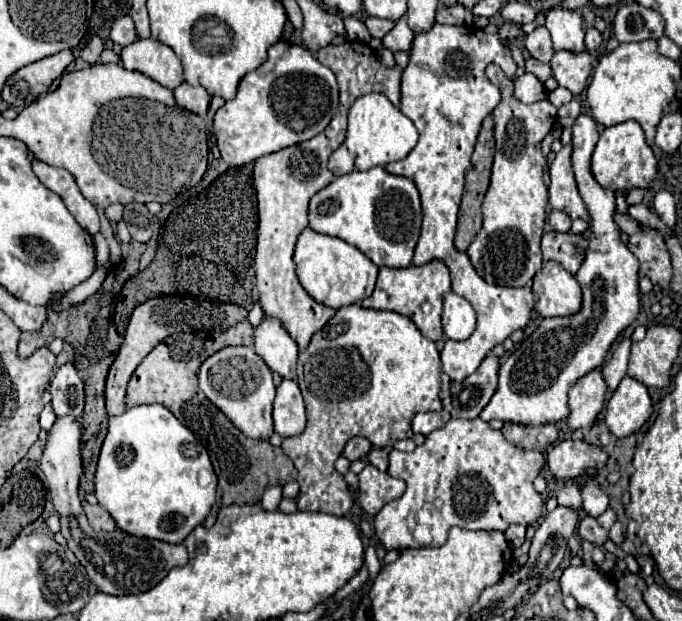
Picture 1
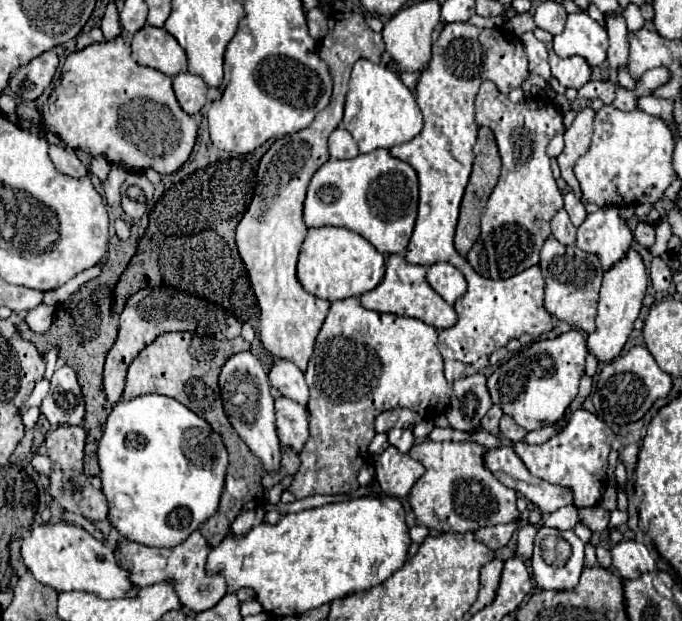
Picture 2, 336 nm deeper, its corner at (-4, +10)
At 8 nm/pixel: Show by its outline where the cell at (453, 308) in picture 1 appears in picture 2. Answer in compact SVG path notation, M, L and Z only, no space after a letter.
M447 262L431 264L427 270L427 282L449 304L455 304L455 300L463 296L467 288L461 272Z

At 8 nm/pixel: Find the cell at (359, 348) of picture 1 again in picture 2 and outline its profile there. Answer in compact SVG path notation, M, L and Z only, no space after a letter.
M345 298L331 304L305 378L311 390L307 404L311 436L299 454L301 468L289 486L289 492L297 500L313 494L339 494L359 488L357 474L367 456L367 446L375 436L373 422L381 412L409 408L421 412L423 418L435 418L447 410L451 400L451 386L443 376L443 358L437 350L437 330L417 318L367 310L361 306L359 298Z

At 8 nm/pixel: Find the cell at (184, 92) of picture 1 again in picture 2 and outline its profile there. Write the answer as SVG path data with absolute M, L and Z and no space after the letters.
M181 72L173 78L173 90L177 96L179 106L189 114L195 116L201 112L201 108L205 106L205 96L207 96L207 86L205 82L189 72Z

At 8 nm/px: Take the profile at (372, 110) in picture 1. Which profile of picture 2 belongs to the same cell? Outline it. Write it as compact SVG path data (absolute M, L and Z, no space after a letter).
M361 58L355 62L351 72L349 92L345 98L345 116L341 120L341 126L351 132L351 136L359 144L359 152L367 154L377 148L389 150L397 144L413 140L423 128L423 118L415 96L393 70Z

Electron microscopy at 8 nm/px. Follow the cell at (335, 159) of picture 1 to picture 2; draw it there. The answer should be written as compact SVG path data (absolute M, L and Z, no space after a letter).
M339 126L339 128L329 136L329 154L331 154L331 158L339 158L339 160L355 158L355 156L359 154L357 142L353 140L353 136L351 136L343 126Z

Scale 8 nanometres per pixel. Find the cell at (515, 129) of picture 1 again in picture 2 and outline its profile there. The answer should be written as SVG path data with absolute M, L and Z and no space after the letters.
M485 80L475 96L475 122L493 130L503 168L481 216L481 236L469 250L467 260L487 260L487 272L493 280L511 278L539 262L539 250L551 234L549 222L563 208L563 196L545 154L549 140L565 130L563 116L551 100L543 98L513 104L493 82Z

